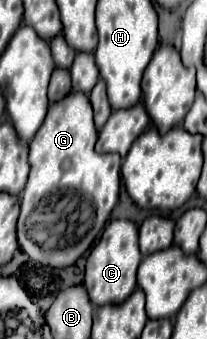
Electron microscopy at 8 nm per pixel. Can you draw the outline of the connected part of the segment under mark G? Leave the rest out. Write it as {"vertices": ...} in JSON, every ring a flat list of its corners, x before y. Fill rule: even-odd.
{"vertices":[[70,93,58,103,52,103,48,115,30,141,30,177,20,195,22,211,20,211,20,237,18,243,22,251,26,251,34,261,50,267,70,267,74,265,100,237,106,221,114,205,118,203,120,193,120,167,122,159,116,153,96,153,94,145,98,139,98,131,92,121,92,105,84,93]]}

